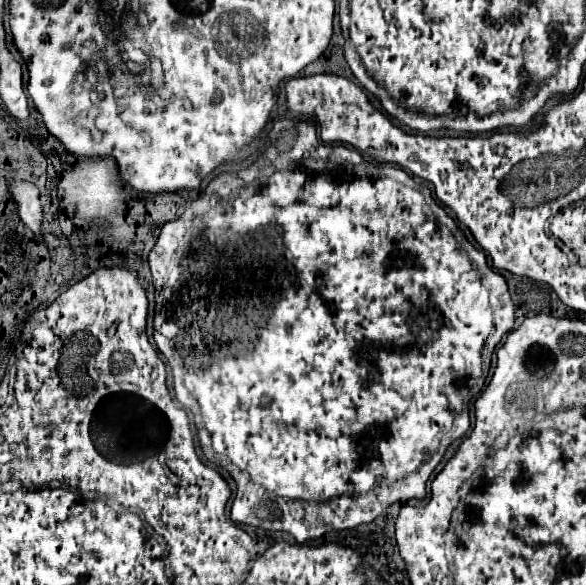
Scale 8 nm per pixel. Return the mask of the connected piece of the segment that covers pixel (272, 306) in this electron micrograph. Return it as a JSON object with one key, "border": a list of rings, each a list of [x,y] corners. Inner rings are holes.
{"border":[[[281,119],[281,121],[277,121],[277,123],[275,123],[275,125],[273,125],[273,129],[271,129],[271,131],[269,131],[269,133],[267,133],[267,147],[265,147],[265,151],[263,151],[263,153],[261,153],[261,155],[259,155],[259,157],[257,157],[257,159],[255,159],[255,161],[253,161],[253,163],[251,163],[251,165],[249,165],[249,167],[245,167],[245,169],[241,169],[241,171],[235,171],[235,173],[221,173],[221,175],[219,175],[219,177],[215,177],[215,179],[211,179],[211,181],[209,181],[209,185],[207,185],[207,187],[205,187],[205,191],[203,191],[203,193],[201,193],[201,195],[199,195],[199,197],[197,197],[197,199],[195,199],[195,201],[193,201],[193,203],[191,203],[191,205],[189,205],[189,209],[185,209],[185,213],[183,213],[183,215],[181,215],[181,217],[177,217],[177,219],[173,219],[173,221],[167,221],[167,223],[165,223],[165,225],[163,225],[163,229],[161,229],[161,233],[159,233],[159,239],[157,239],[157,243],[155,243],[155,247],[153,247],[153,249],[151,249],[151,253],[149,253],[149,265],[151,265],[151,273],[153,273],[153,285],[155,285],[155,301],[157,301],[157,305],[155,305],[155,335],[153,335],[153,339],[155,339],[155,345],[157,345],[157,349],[159,349],[159,351],[161,351],[161,353],[163,353],[163,357],[165,357],[165,359],[167,359],[167,365],[169,365],[169,367],[171,367],[171,373],[173,373],[173,387],[175,387],[175,393],[177,393],[177,399],[179,399],[179,403],[183,403],[183,405],[185,405],[185,407],[187,407],[187,409],[201,409],[201,417],[203,417],[203,423],[205,423],[205,429],[207,429],[207,431],[209,431],[209,435],[211,435],[211,447],[213,447],[213,451],[215,451],[215,455],[219,455],[219,457],[217,457],[217,459],[215,459],[215,463],[217,463],[217,465],[219,465],[219,467],[223,467],[223,469],[227,469],[227,471],[229,471],[229,473],[231,473],[231,477],[233,477],[233,481],[235,481],[235,483],[237,483],[237,495],[235,495],[235,499],[233,499],[233,505],[231,505],[231,519],[233,519],[233,521],[235,521],[235,523],[245,523],[245,525],[253,525],[253,527],[261,527],[261,529],[269,529],[269,531],[287,531],[287,533],[291,533],[291,535],[293,535],[293,537],[295,537],[295,539],[297,539],[297,541],[299,541],[299,543],[305,543],[305,541],[309,541],[309,539],[317,539],[317,537],[321,537],[321,535],[323,535],[323,533],[327,533],[327,531],[333,531],[333,529],[335,529],[335,531],[341,531],[341,529],[353,529],[353,527],[357,527],[357,525],[361,525],[361,523],[371,523],[371,521],[373,521],[373,519],[375,519],[375,517],[379,517],[379,515],[381,515],[381,513],[383,513],[383,511],[385,511],[385,509],[387,509],[387,507],[389,507],[389,505],[393,505],[393,503],[395,503],[395,501],[407,501],[407,499],[423,499],[423,497],[425,497],[425,493],[427,493],[427,491],[425,491],[425,487],[427,487],[427,481],[429,481],[429,477],[431,477],[431,473],[433,473],[433,471],[435,471],[435,467],[437,467],[437,465],[439,465],[439,463],[441,463],[441,459],[443,459],[443,455],[445,455],[445,451],[447,451],[447,447],[449,447],[449,445],[451,445],[451,443],[453,443],[453,441],[455,441],[455,439],[461,439],[461,437],[463,437],[463,435],[465,435],[465,433],[467,433],[467,431],[469,431],[469,413],[467,413],[467,409],[464,409],[464,407],[465,407],[465,406],[467,406],[467,401],[468,401],[468,399],[469,399],[469,398],[470,398],[470,397],[471,397],[471,389],[473,389],[473,388],[482,388],[482,389],[483,389],[483,386],[482,386],[482,387],[479,387],[479,386],[478,386],[478,385],[477,385],[477,384],[478,384],[478,381],[479,381],[479,377],[486,377],[486,378],[487,378],[487,376],[488,376],[488,372],[489,372],[489,368],[490,368],[490,364],[491,364],[491,359],[492,359],[492,355],[493,355],[493,354],[494,354],[494,352],[495,352],[495,349],[496,349],[496,346],[497,346],[497,343],[499,343],[499,341],[501,341],[501,337],[503,337],[503,333],[509,333],[509,331],[511,331],[511,329],[513,329],[513,321],[515,321],[515,307],[513,307],[513,301],[511,301],[511,297],[509,297],[509,291],[507,291],[507,283],[505,283],[505,279],[503,279],[503,277],[501,277],[501,275],[499,275],[499,273],[495,273],[495,271],[493,271],[493,269],[491,269],[491,267],[489,267],[489,265],[487,265],[487,261],[486,261],[486,255],[485,255],[485,252],[484,252],[484,251],[483,251],[483,250],[479,250],[479,249],[477,249],[477,248],[475,248],[475,247],[474,247],[474,246],[473,246],[473,245],[471,245],[471,243],[469,243],[469,241],[467,241],[467,239],[465,239],[465,235],[463,235],[463,231],[461,231],[461,229],[459,229],[459,227],[457,227],[457,225],[455,225],[455,223],[451,223],[451,219],[449,219],[449,217],[447,217],[447,215],[445,215],[445,211],[443,211],[443,209],[441,209],[441,207],[439,207],[439,205],[437,205],[437,203],[431,203],[431,209],[429,209],[429,205],[427,205],[427,199],[429,199],[429,197],[431,197],[431,195],[427,195],[427,197],[425,197],[425,193],[423,193],[423,191],[419,191],[419,189],[417,189],[417,187],[415,187],[415,185],[413,185],[413,179],[411,179],[411,177],[409,177],[409,175],[407,175],[407,173],[405,173],[405,171],[403,171],[403,169],[399,169],[399,167],[391,167],[391,177],[389,177],[389,173],[387,173],[387,169],[385,169],[385,167],[375,167],[375,165],[373,165],[373,163],[367,163],[367,161],[365,161],[365,159],[363,159],[363,157],[361,157],[361,155],[359,155],[359,153],[357,153],[357,151],[355,151],[355,149],[347,149],[347,147],[343,147],[343,145],[327,145],[327,143],[323,143],[323,141],[319,141],[319,137],[317,137],[317,131],[315,131],[315,121],[313,121],[313,119]],[[291,501],[301,501],[301,503],[303,503],[303,509],[305,509],[305,515],[303,515],[303,517],[301,517],[301,519],[295,519],[295,517],[291,517]]]}

